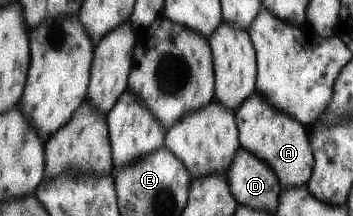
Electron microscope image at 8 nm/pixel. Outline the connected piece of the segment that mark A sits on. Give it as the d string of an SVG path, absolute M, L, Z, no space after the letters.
M254 90L254 93L238 107L235 118L236 125L238 125L240 147L244 151L250 151L250 155L258 157L258 161L270 165L272 171L276 171L274 175L278 177L281 189L307 185L314 165L307 135L308 128L296 119L292 119L290 115L286 115L270 105L268 99L264 99Z

